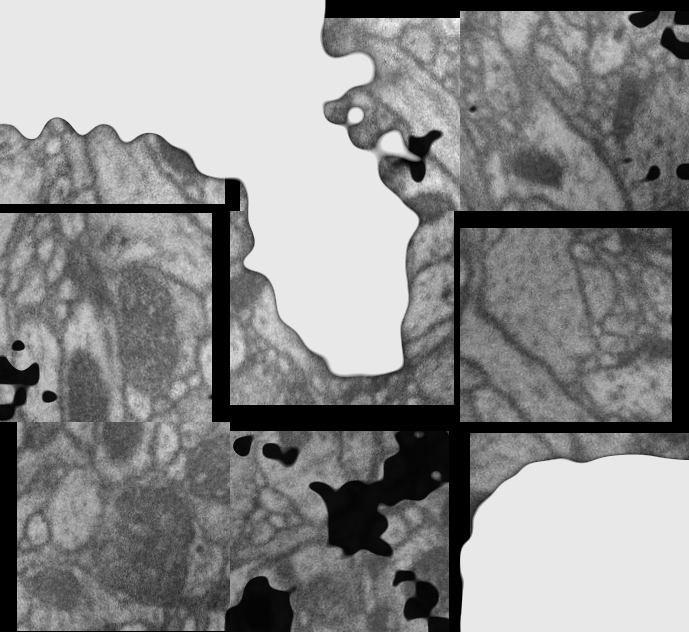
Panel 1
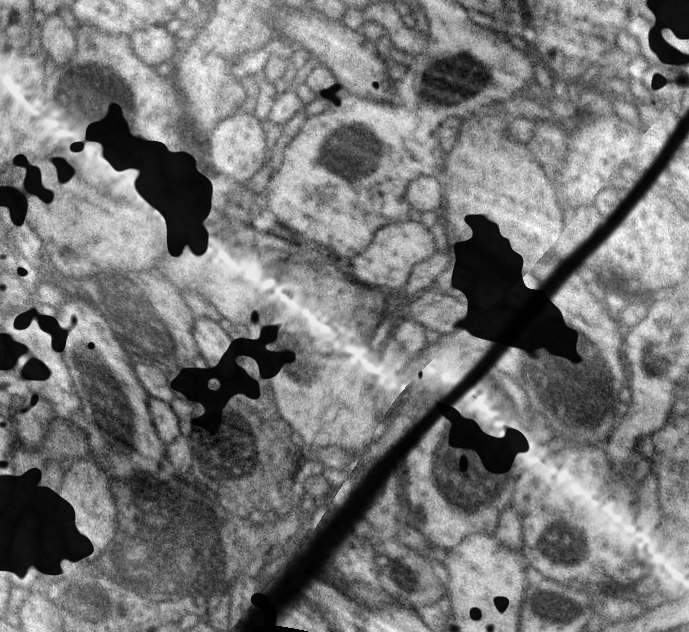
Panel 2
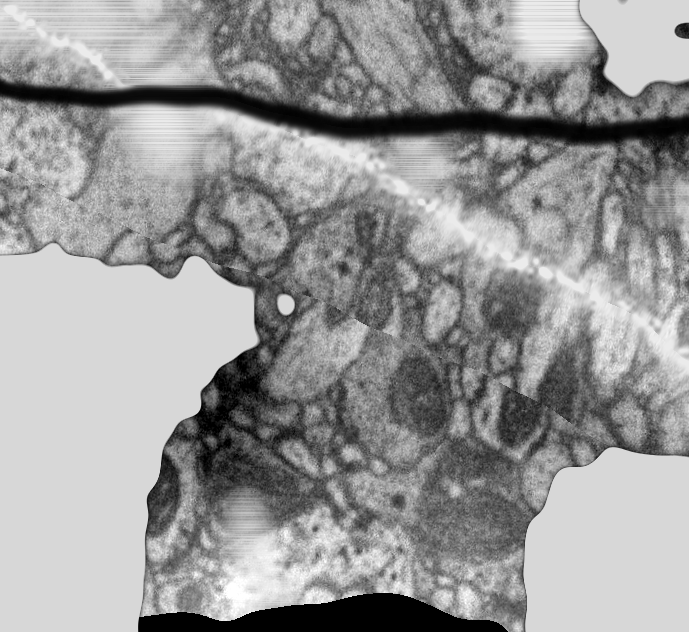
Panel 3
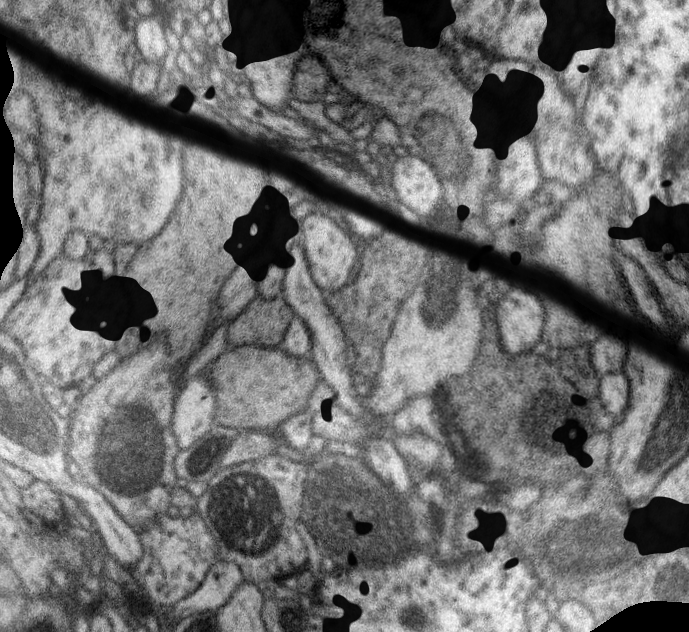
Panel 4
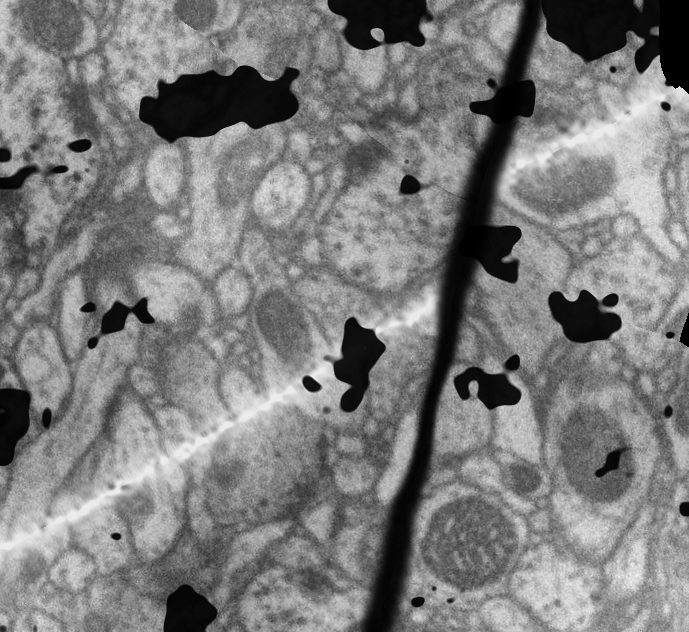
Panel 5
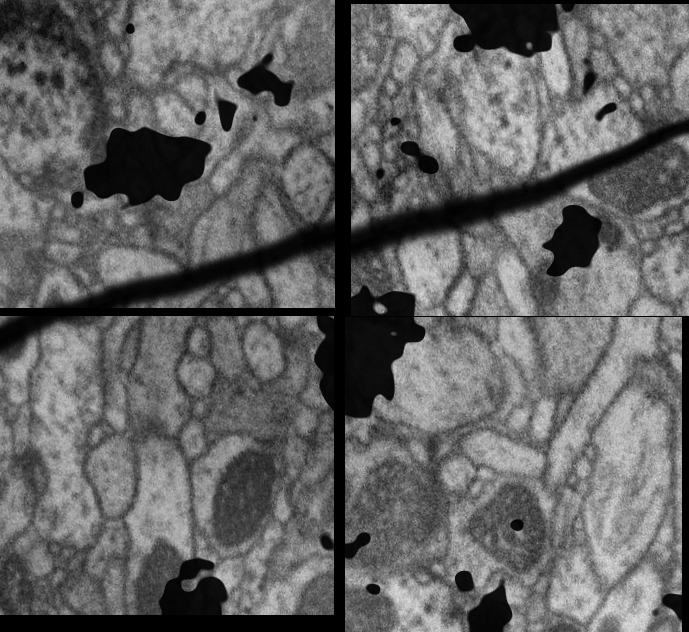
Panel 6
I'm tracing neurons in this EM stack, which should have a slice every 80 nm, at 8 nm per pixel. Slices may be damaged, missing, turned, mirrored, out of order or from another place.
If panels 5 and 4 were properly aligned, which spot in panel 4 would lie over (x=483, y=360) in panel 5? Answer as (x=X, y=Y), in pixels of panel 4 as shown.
(x=231, y=346)

